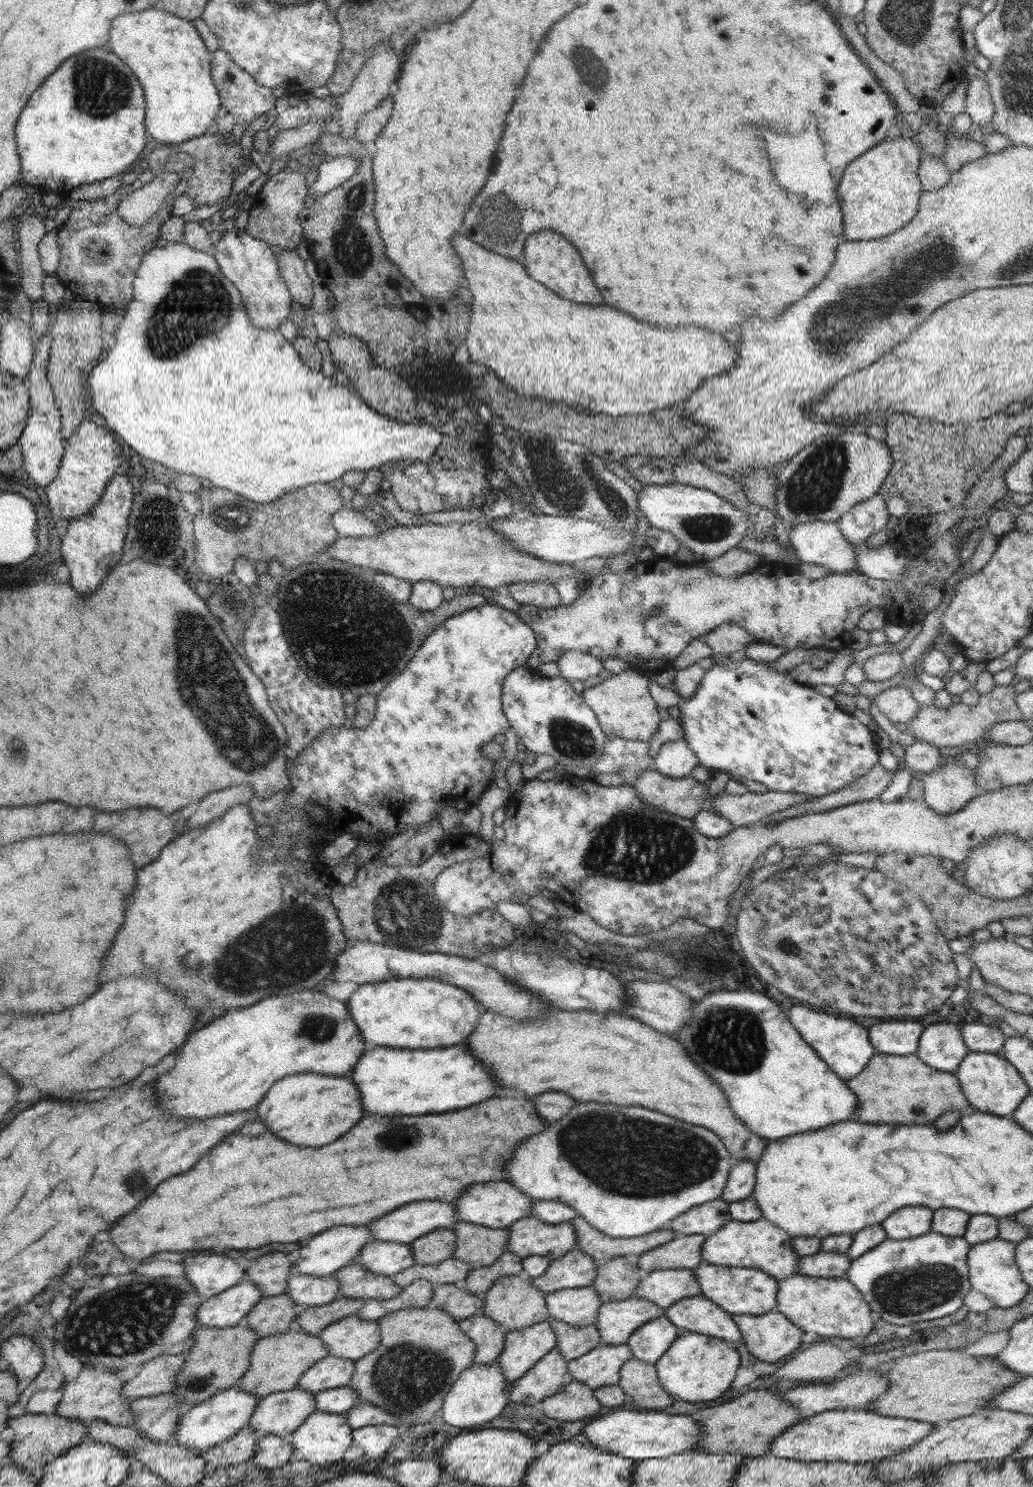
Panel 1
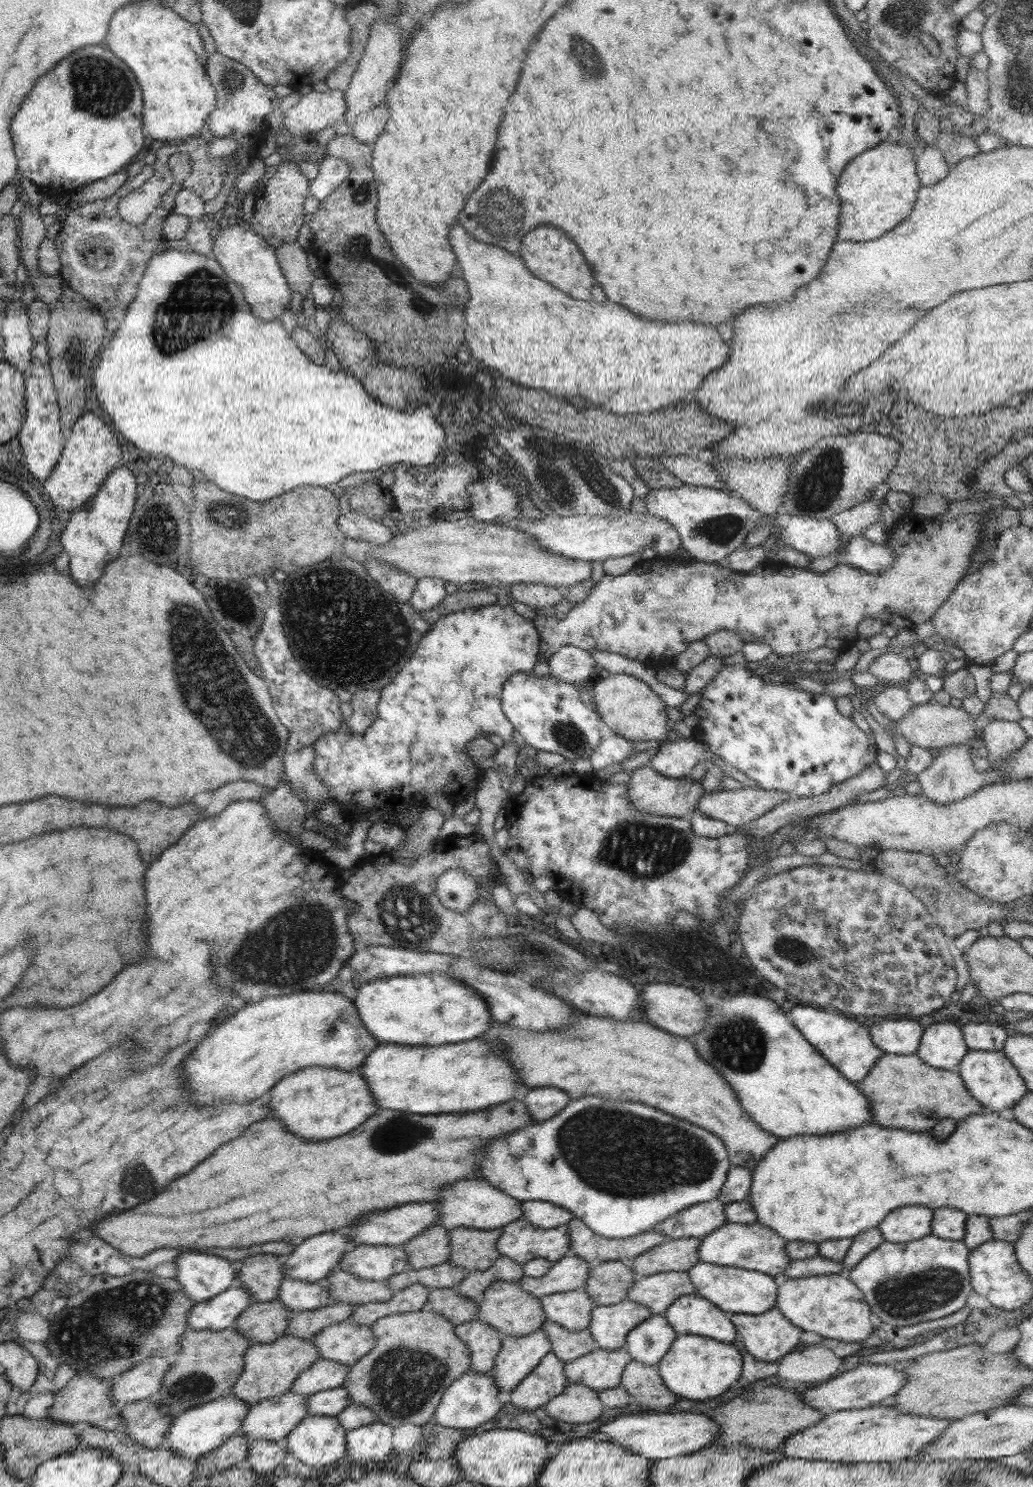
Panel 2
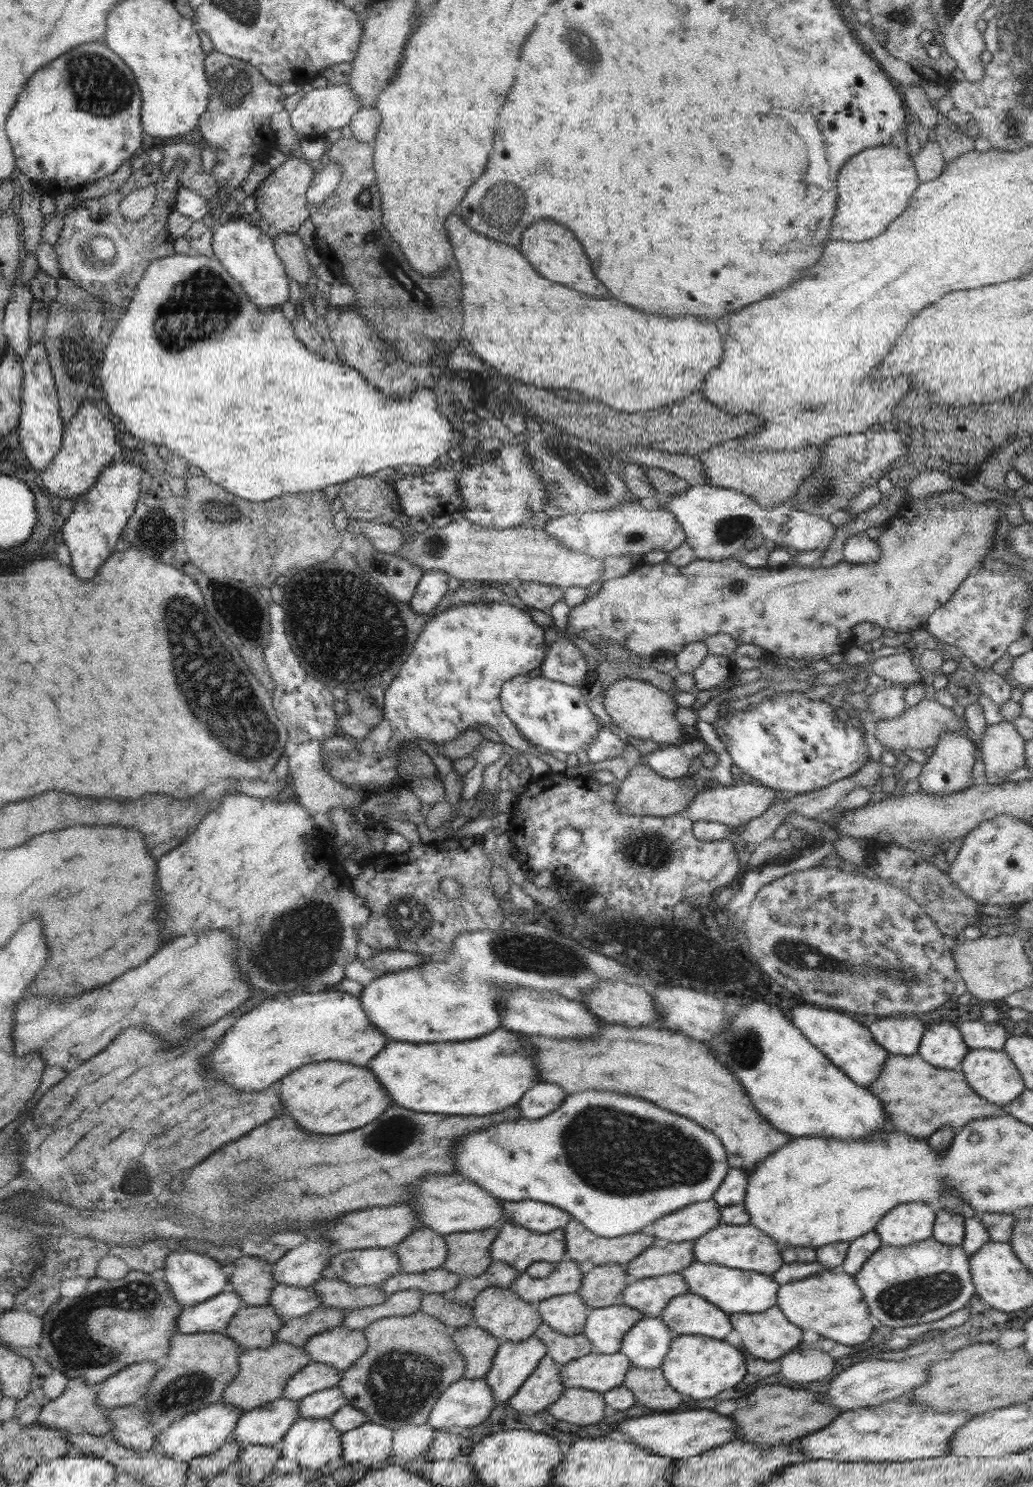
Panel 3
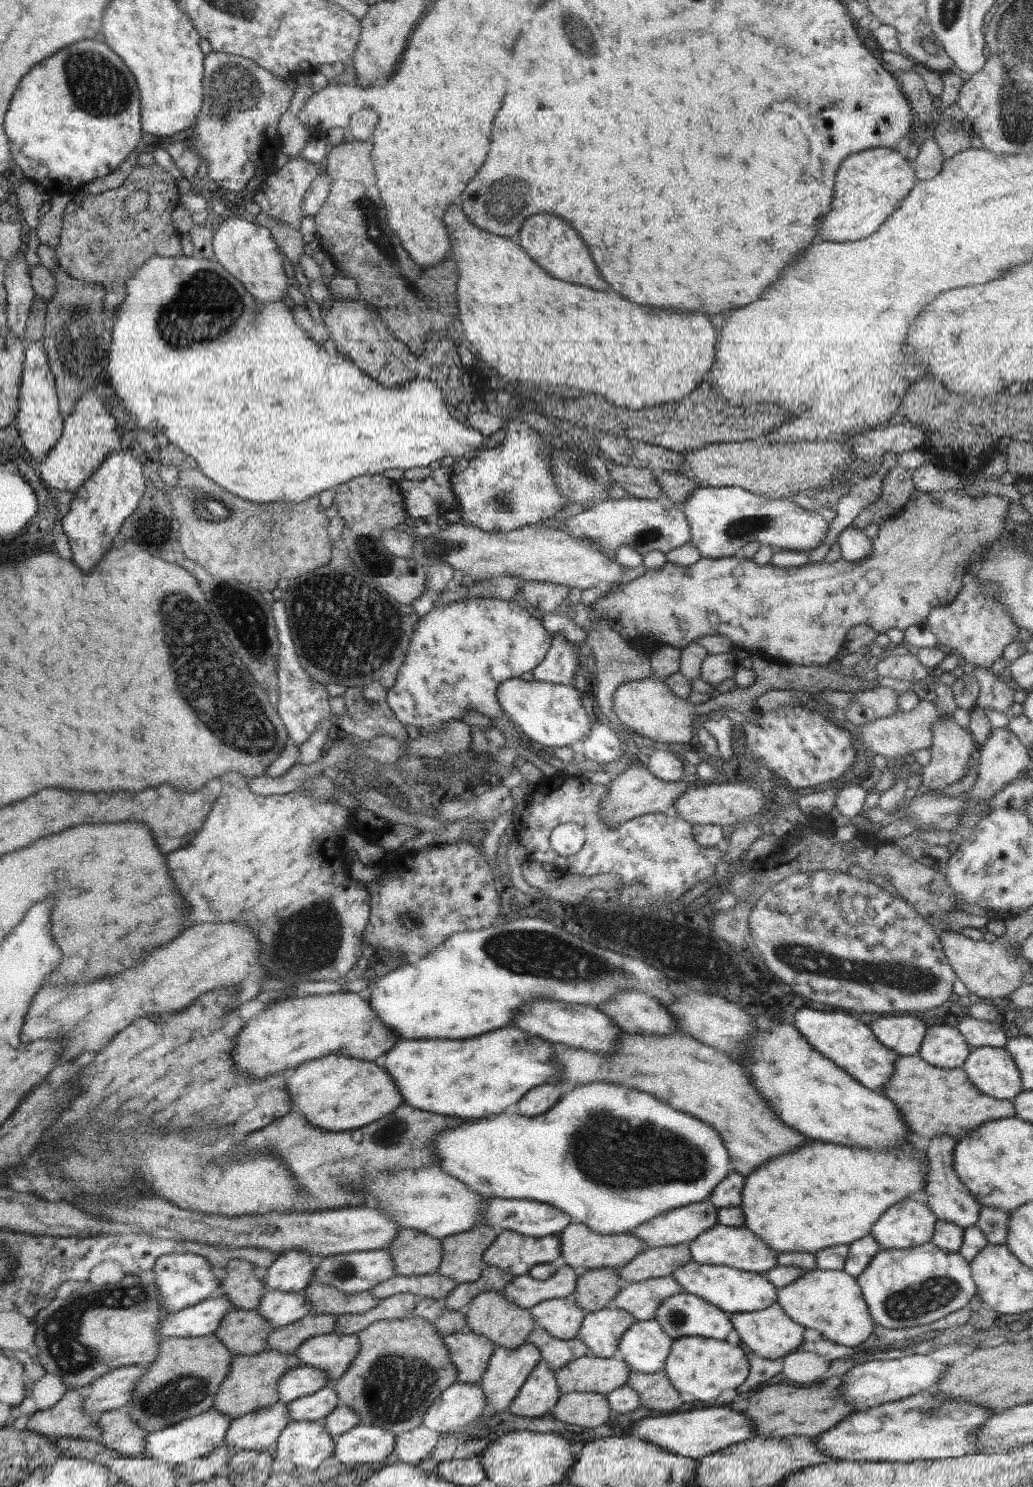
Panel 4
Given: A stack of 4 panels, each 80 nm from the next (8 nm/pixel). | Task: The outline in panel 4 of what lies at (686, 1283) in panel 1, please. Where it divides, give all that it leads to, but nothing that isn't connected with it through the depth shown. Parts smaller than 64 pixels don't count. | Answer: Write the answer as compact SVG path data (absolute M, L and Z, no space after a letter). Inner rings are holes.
M672 1275L654 1277L623 1284L612 1305L618 1310L626 1310L636 1322L650 1321L655 1318L662 1300L684 1292L684 1287Z

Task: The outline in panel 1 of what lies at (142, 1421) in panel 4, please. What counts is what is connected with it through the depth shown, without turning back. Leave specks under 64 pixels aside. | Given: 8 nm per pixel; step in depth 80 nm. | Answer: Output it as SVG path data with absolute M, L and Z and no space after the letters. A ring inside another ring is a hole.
M244 1323L228 1328L210 1328L198 1325L192 1334L192 1349L185 1353L183 1369L174 1379L175 1389L170 1393L179 1398L186 1408L208 1400L213 1394L237 1386L248 1370L250 1353L257 1340L256 1332Z

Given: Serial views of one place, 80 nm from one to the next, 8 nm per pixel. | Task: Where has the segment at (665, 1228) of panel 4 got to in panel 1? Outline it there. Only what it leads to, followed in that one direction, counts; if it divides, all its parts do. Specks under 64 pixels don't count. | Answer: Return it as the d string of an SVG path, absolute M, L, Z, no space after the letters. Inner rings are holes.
M720 1198L694 1206L673 1218L668 1224L668 1229L673 1230L677 1236L691 1234L710 1236L731 1219L728 1205L729 1202Z

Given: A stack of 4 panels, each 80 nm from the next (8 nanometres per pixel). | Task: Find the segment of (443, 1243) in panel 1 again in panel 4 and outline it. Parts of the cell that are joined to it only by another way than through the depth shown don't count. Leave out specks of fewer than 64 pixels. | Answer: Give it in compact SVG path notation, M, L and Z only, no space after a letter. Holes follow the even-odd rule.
M400 1229L386 1249L394 1261L395 1274L405 1277L436 1273L443 1257L441 1239L414 1229Z

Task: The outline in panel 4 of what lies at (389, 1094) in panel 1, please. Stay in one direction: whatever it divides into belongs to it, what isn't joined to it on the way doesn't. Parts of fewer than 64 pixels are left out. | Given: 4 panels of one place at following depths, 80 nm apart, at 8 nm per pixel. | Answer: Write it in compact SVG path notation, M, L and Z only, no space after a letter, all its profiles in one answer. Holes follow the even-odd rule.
M514 1024L504 1025L480 1036L460 1040L400 1039L380 1058L379 1064L393 1078L404 1104L430 1113L462 1116L462 1118L482 1118L488 1114L500 1114L506 1106L516 1104L530 1088L558 1080L558 1064L552 1058L554 1046L550 1041L546 1042L540 1036L524 1032L514 1026Z

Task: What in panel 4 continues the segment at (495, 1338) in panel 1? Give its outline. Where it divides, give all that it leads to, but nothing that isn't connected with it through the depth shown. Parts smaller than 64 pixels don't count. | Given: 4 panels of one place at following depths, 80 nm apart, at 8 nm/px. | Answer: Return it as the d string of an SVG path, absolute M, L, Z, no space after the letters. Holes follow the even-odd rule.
M456 1332L443 1338L448 1356L456 1365L457 1382L480 1384L495 1346L478 1333Z

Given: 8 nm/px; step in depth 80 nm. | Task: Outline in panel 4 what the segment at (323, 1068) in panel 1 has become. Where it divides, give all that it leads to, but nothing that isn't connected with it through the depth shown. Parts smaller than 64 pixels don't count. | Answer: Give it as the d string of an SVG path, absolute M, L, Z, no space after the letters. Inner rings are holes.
M338 991L286 1000L284 1006L266 1006L264 1012L245 1021L237 1034L231 1056L245 1076L264 1080L269 1076L289 1073L302 1063L327 1054L379 1061L399 1040L400 1037L385 1026L371 1009L369 1001L363 1000L358 993Z

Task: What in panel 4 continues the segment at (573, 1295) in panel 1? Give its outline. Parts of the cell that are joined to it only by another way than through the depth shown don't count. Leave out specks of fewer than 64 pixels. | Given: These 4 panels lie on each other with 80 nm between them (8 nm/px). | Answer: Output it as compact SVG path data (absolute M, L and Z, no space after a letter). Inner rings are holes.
M555 1298L542 1301L529 1309L536 1326L559 1340L575 1338L580 1331L585 1313L573 1298Z

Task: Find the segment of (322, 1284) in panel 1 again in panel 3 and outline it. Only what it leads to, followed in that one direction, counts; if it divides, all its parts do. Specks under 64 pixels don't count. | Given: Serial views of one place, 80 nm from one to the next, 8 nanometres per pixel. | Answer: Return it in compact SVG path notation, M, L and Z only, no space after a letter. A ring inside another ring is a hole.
M276 1284L271 1290L269 1304L278 1314L280 1322L285 1323L292 1318L300 1318L312 1313L322 1306L320 1295L312 1287L288 1286Z

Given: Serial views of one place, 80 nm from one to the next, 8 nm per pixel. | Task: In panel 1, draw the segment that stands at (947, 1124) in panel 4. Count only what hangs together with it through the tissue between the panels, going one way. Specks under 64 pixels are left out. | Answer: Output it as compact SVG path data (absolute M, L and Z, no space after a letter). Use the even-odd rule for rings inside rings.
M874 1053L864 1070L855 1077L845 1079L848 1088L857 1096L857 1107L854 1121L868 1123L896 1124L930 1124L948 1111L972 1109L961 1091L958 1077L952 1072L936 1070L922 1062L916 1054L896 1056L892 1054Z

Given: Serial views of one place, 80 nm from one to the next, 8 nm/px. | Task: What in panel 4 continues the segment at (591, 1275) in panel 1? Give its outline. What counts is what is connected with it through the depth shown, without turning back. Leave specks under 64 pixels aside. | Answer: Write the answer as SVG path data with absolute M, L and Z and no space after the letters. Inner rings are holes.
M562 1262L557 1271L546 1280L536 1280L528 1275L515 1276L500 1292L507 1301L530 1309L539 1302L555 1298L571 1297L576 1290L579 1271Z

